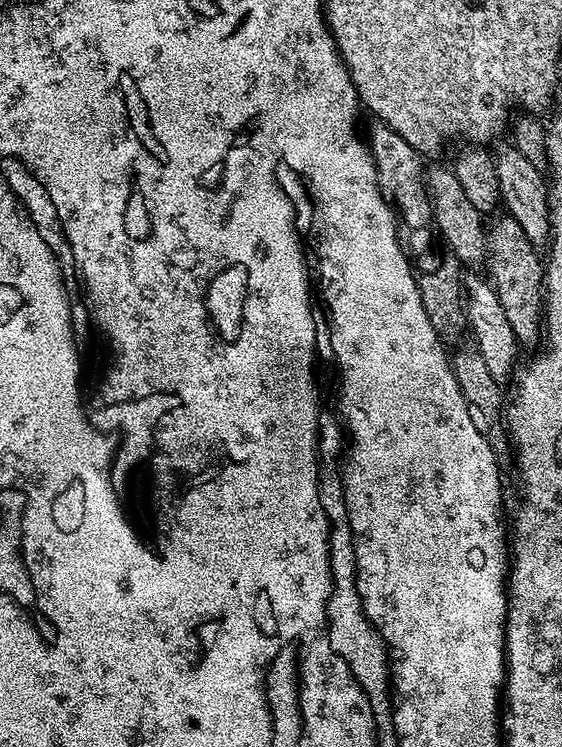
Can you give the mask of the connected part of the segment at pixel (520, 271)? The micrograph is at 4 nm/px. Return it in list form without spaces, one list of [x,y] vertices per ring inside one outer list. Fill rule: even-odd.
[[[500,214],[496,221],[486,228],[488,262],[487,279],[497,292],[498,299],[506,310],[507,321],[514,330],[519,343],[539,345],[542,340],[542,289],[544,286],[544,267],[542,256],[526,238],[522,226],[507,214]]]

